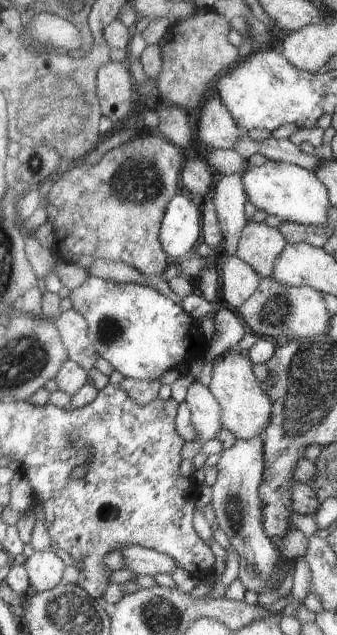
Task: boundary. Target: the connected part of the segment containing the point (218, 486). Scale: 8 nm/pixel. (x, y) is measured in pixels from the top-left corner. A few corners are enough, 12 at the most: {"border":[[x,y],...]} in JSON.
{"border":[[263,435],[221,452],[211,487],[246,590],[276,590],[283,555],[262,520]]}

